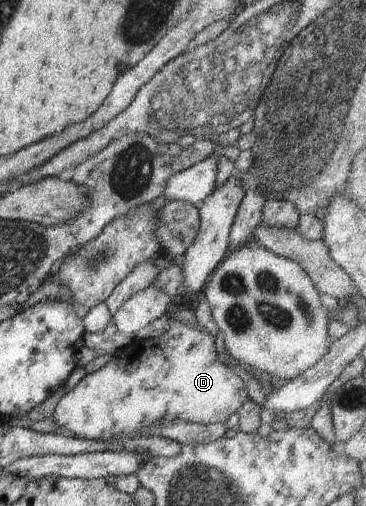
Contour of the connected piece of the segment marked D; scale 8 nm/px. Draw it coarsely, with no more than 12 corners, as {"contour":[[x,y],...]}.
{"contour":[[197,318],[133,339],[59,400],[95,441],[249,400]]}

